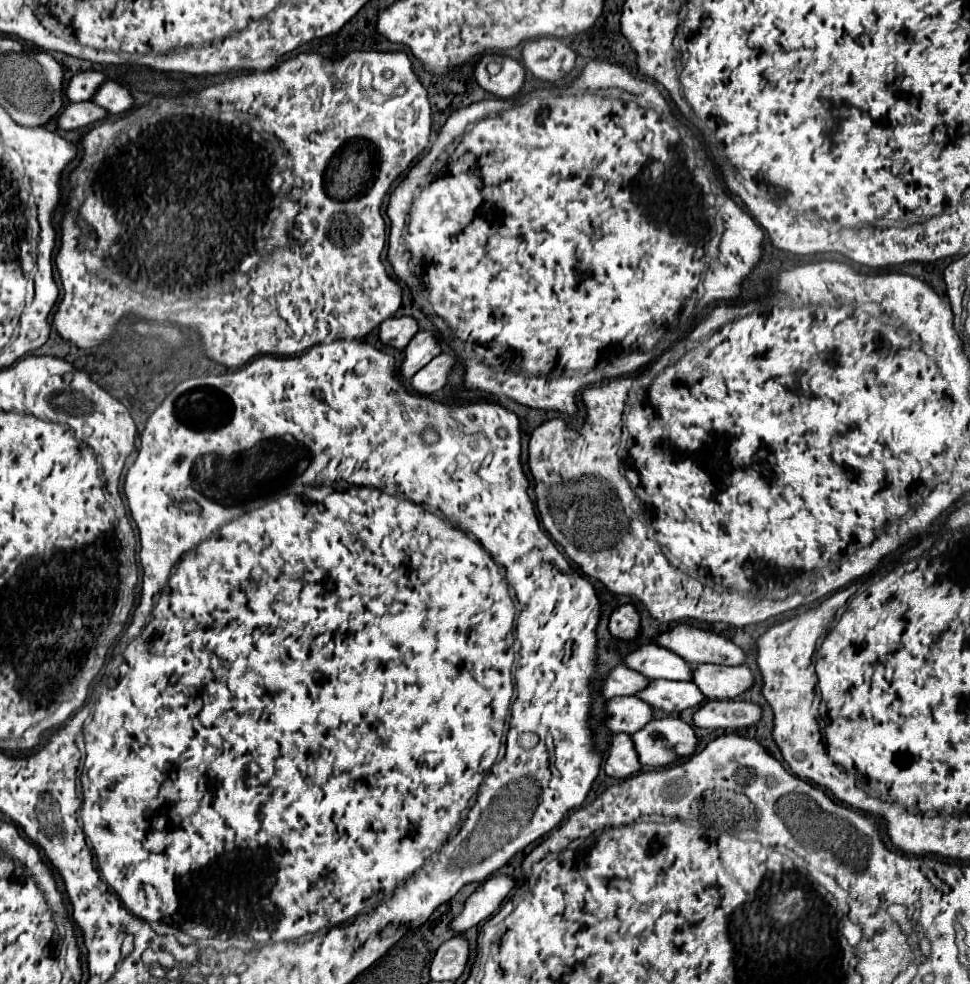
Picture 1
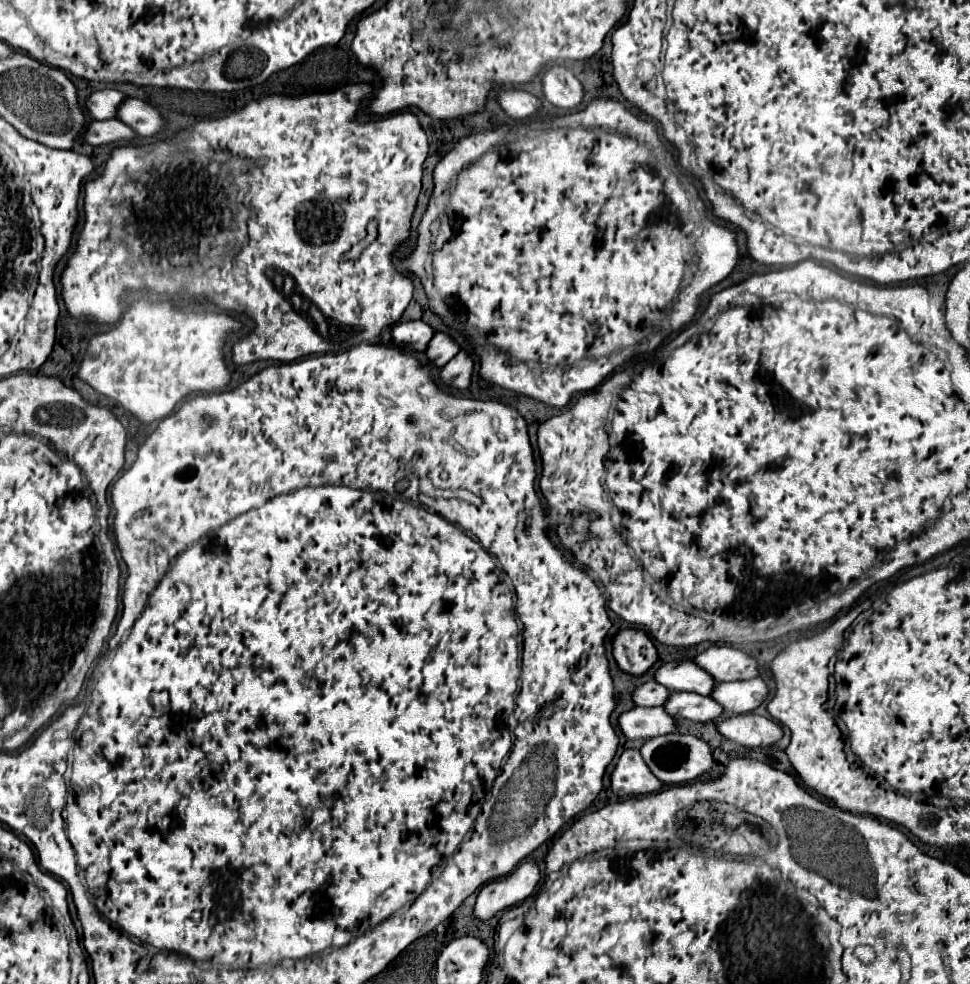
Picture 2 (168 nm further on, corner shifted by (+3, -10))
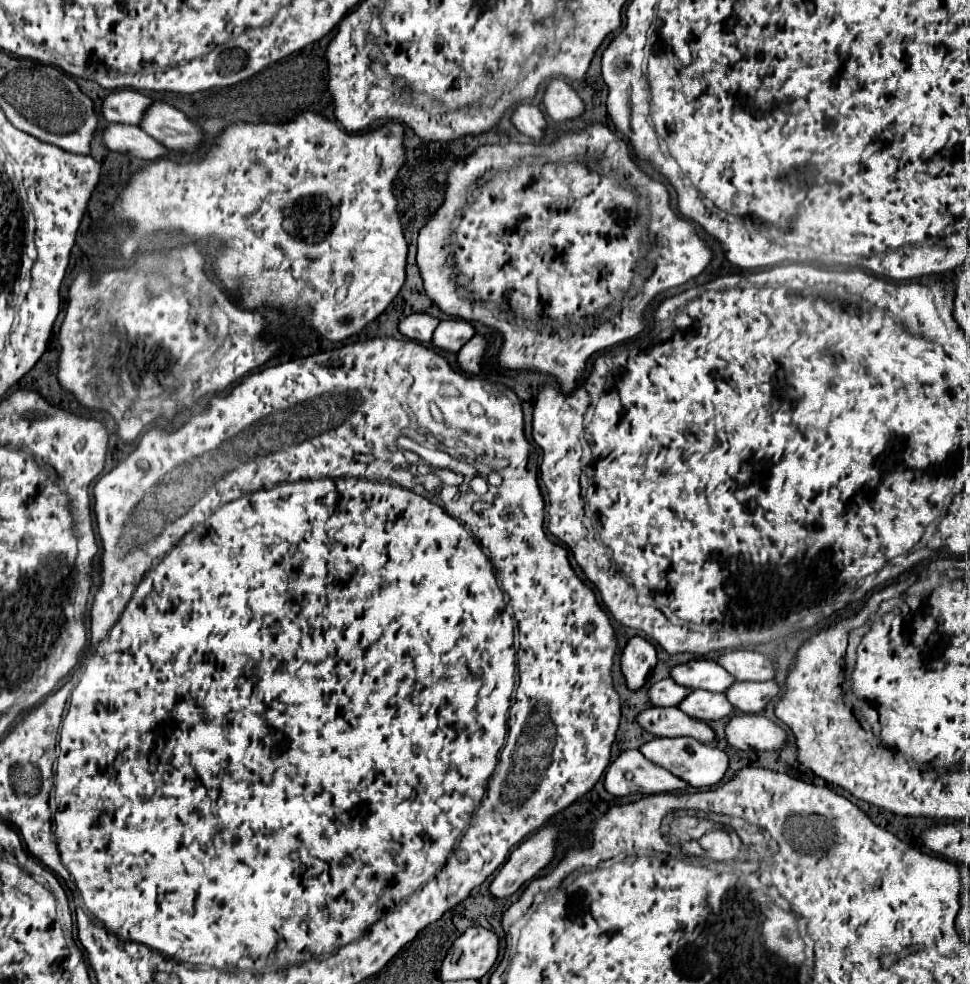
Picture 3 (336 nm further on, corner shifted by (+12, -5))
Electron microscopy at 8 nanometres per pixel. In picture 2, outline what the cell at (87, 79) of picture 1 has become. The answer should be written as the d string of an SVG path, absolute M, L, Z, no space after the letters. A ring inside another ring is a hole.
M102 90L102 92L94 92L88 102L86 108L90 110L90 114L96 120L110 120L118 116L118 108L120 104L126 100L128 96L124 92L118 90Z

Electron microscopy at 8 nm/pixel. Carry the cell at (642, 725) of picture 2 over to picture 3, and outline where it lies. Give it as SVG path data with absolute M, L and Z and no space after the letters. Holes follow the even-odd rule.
M647 707L637 713L635 721L641 729L657 737L693 737L701 743L715 741L707 723L681 713L677 707Z

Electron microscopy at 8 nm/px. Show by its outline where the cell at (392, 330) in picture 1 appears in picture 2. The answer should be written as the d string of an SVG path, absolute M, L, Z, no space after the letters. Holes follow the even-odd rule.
M422 320L416 322L400 322L394 326L392 336L394 342L402 348L410 348L416 352L424 352L428 348L428 342L432 340L432 336L436 334L436 330L432 326L428 326Z

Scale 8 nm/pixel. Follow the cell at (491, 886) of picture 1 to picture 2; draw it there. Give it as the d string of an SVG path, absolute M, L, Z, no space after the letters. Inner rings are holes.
M526 860L518 864L514 872L510 872L506 878L488 882L476 900L474 914L480 920L490 920L504 908L512 908L520 902L524 902L532 890L536 888L540 880L540 868L534 860Z

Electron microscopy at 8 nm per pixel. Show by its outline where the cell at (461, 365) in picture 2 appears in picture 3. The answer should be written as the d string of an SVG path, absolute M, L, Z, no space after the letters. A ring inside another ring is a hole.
M475 335L473 339L469 339L457 353L457 365L463 373L471 373L477 375L479 367L481 367L481 357L485 353L487 341L479 335Z

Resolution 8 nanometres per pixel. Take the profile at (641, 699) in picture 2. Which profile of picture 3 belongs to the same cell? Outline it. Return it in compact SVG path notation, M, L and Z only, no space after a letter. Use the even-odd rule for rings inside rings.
M661 679L653 683L647 691L651 705L657 705L657 707L675 707L687 693L689 689L677 685L673 679Z

